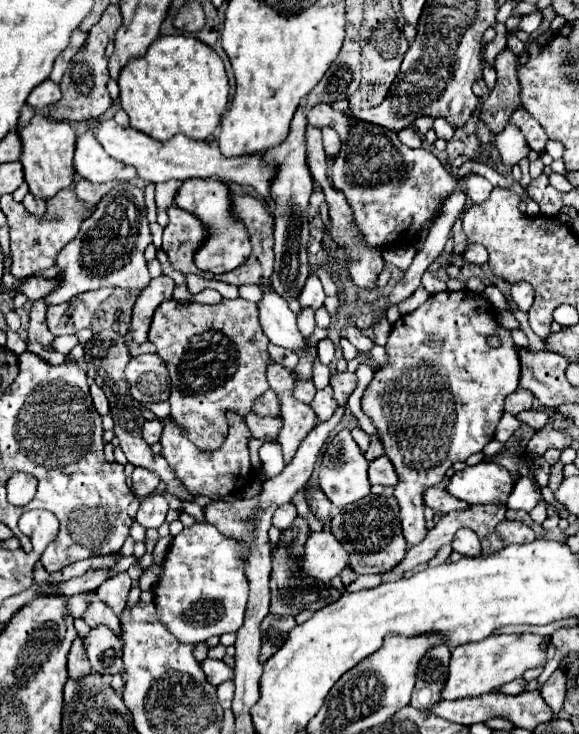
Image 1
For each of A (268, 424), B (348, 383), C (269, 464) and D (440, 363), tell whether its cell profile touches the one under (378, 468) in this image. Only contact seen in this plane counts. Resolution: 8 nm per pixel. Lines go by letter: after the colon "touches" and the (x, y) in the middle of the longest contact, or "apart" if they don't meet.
A: apart
B: apart
C: apart
D: touches (393, 467)

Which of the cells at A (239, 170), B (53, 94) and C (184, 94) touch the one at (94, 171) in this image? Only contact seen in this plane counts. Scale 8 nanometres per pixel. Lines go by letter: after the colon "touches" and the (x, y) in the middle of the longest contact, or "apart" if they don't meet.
A: touches (114, 157)
B: apart
C: apart

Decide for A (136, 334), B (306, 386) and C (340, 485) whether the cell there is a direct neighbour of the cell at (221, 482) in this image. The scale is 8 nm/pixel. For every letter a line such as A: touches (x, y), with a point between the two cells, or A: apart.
A: apart
B: apart
C: apart

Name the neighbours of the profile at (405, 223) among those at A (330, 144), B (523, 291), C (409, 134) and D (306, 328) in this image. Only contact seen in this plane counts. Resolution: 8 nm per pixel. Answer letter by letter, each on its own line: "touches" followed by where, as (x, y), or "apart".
A: touches (338, 136)
B: apart
C: touches (405, 144)
D: apart

